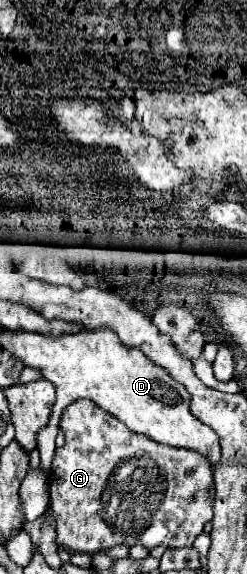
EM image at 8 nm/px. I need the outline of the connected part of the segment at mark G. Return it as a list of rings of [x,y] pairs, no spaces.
[[[78,399],[76,403],[72,403],[60,421],[60,429],[66,433],[66,443],[64,447],[56,449],[54,461],[52,461],[52,469],[50,469],[50,509],[56,517],[56,529],[58,529],[58,545],[66,547],[74,553],[88,553],[88,555],[96,555],[104,549],[116,547],[116,545],[144,545],[146,549],[164,545],[168,549],[176,549],[176,547],[192,547],[194,539],[202,533],[202,527],[212,521],[212,503],[208,499],[208,489],[212,487],[212,465],[210,461],[206,461],[202,455],[188,451],[188,449],[178,449],[178,447],[170,447],[170,445],[160,445],[144,435],[138,435],[134,431],[130,431],[124,423],[120,423],[118,419],[114,419],[110,413],[102,411],[96,403],[88,401],[88,399]]]

